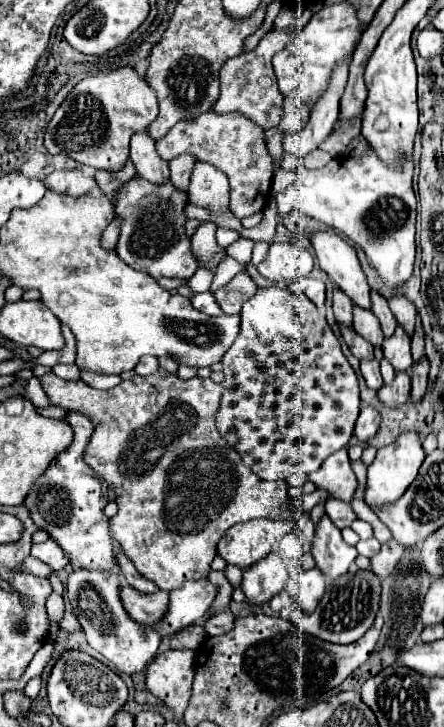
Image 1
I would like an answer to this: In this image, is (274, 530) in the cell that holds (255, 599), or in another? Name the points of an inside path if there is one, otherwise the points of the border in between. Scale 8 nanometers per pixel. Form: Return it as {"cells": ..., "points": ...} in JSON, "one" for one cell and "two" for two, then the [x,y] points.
{"cells":"two","points":[[243,570],[248,569],[248,567],[251,567],[254,563],[257,563],[260,559],[267,557],[272,551],[276,550]]}

